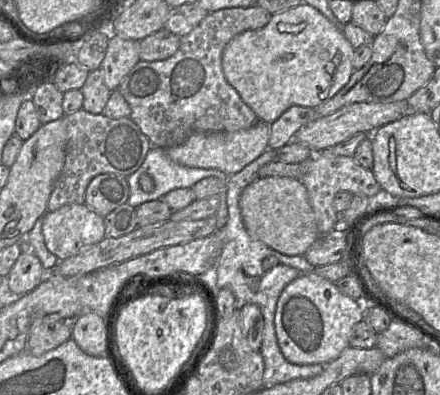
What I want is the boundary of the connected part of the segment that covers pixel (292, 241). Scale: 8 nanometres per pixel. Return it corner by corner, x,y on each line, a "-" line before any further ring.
257,178
242,191
239,207
250,237
284,255
304,255
320,237
307,189
296,178

